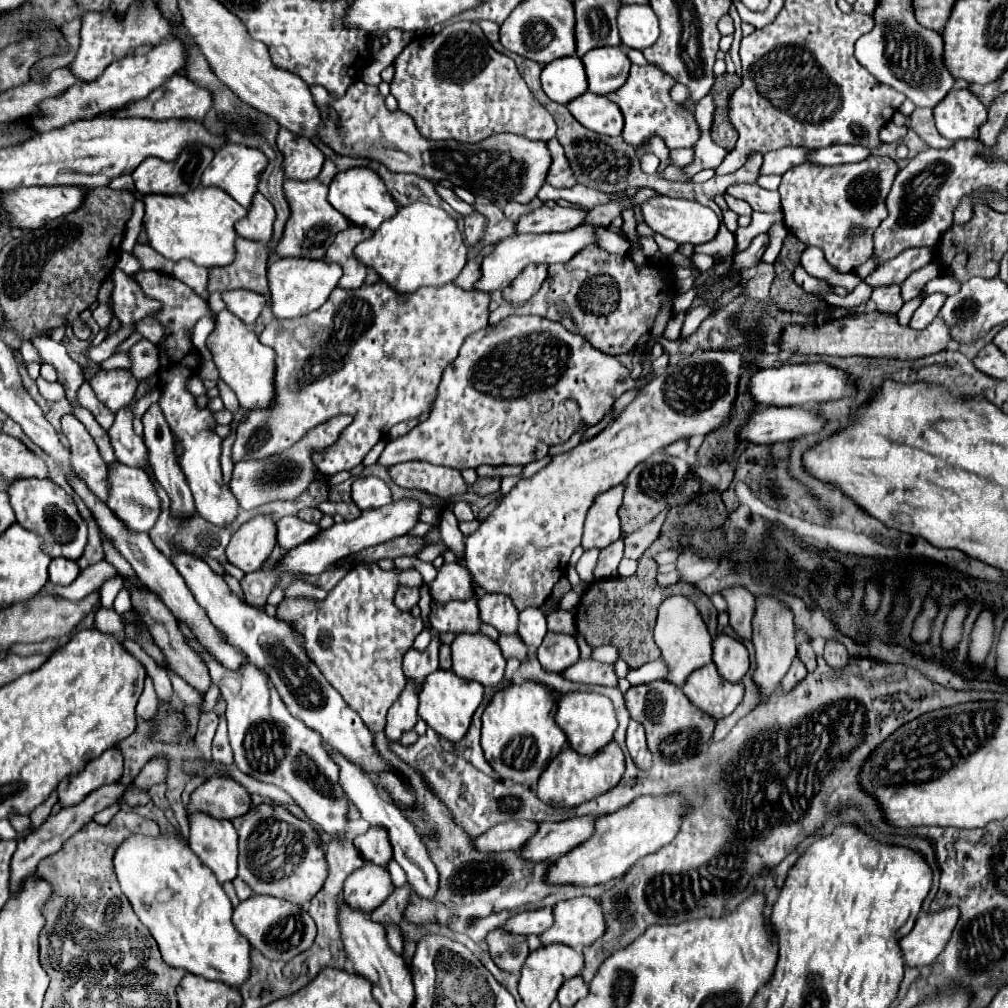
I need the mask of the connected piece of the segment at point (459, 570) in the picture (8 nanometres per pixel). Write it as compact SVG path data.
M445 563L437 577L427 585L433 603L449 603L453 599L467 599L475 595L469 571L459 563Z

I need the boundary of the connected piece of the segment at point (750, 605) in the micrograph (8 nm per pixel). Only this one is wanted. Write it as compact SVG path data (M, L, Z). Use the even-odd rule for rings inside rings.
M731 587L721 591L729 605L729 625L739 637L751 639L751 619L755 613L755 597L745 587Z

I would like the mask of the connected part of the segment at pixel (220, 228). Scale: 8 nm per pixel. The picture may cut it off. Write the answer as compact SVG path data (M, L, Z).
M199 187L185 195L147 195L145 197L145 229L149 235L151 247L161 253L165 259L179 261L179 259L191 259L195 265L201 267L223 267L229 265L235 259L235 221L243 219L247 215L247 209L243 209L235 199L231 199L223 189L219 187Z

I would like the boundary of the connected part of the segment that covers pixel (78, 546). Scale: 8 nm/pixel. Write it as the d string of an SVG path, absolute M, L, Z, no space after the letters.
M19 479L9 487L9 501L15 511L17 523L27 531L39 533L45 543L43 549L51 557L65 557L77 561L87 545L87 523L77 511L75 501L51 479Z

